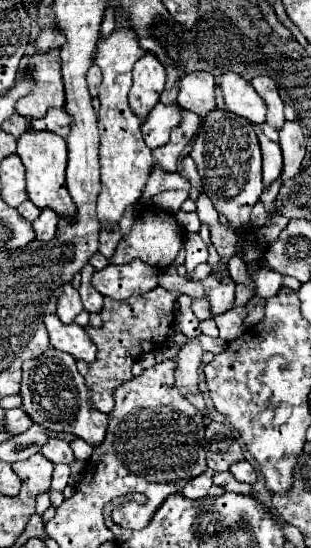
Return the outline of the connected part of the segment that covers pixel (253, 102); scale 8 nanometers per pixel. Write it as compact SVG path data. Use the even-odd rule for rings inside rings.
M223 74L219 78L219 88L223 90L225 104L231 112L247 118L253 124L263 124L267 106L255 88L239 74Z

